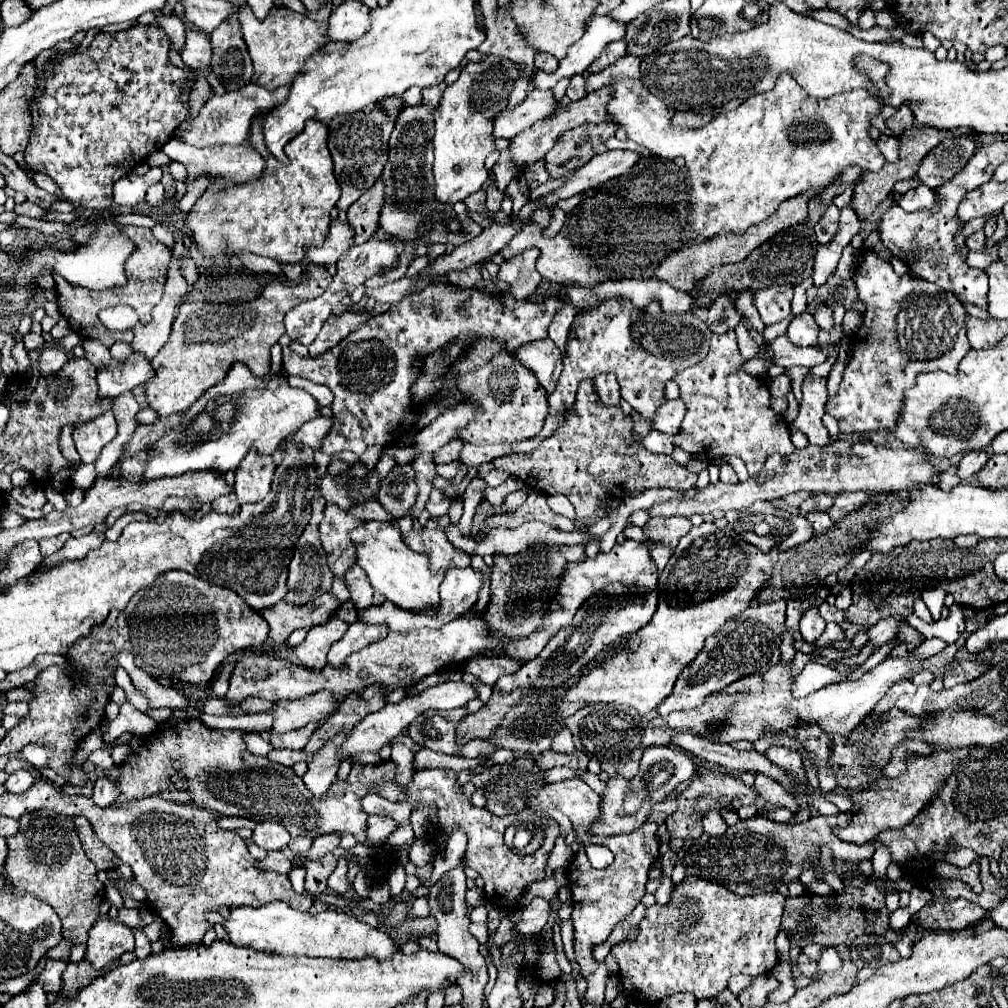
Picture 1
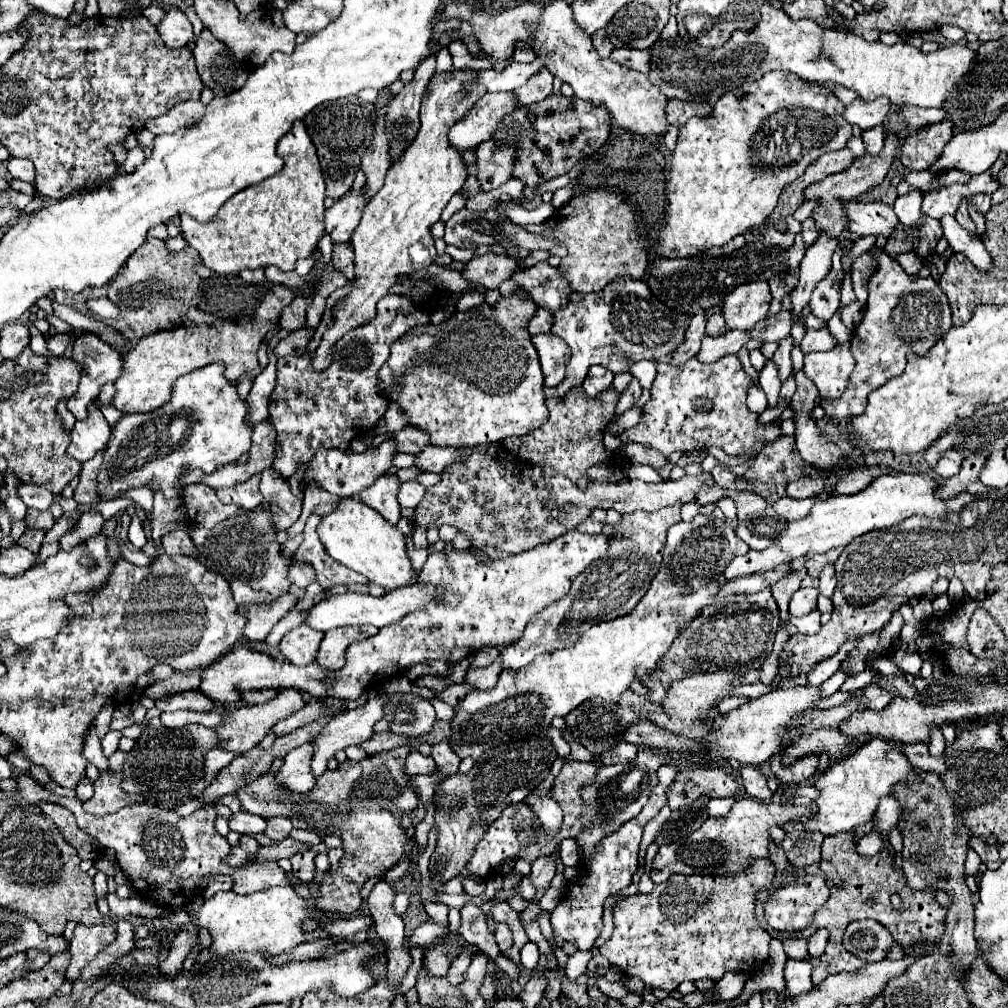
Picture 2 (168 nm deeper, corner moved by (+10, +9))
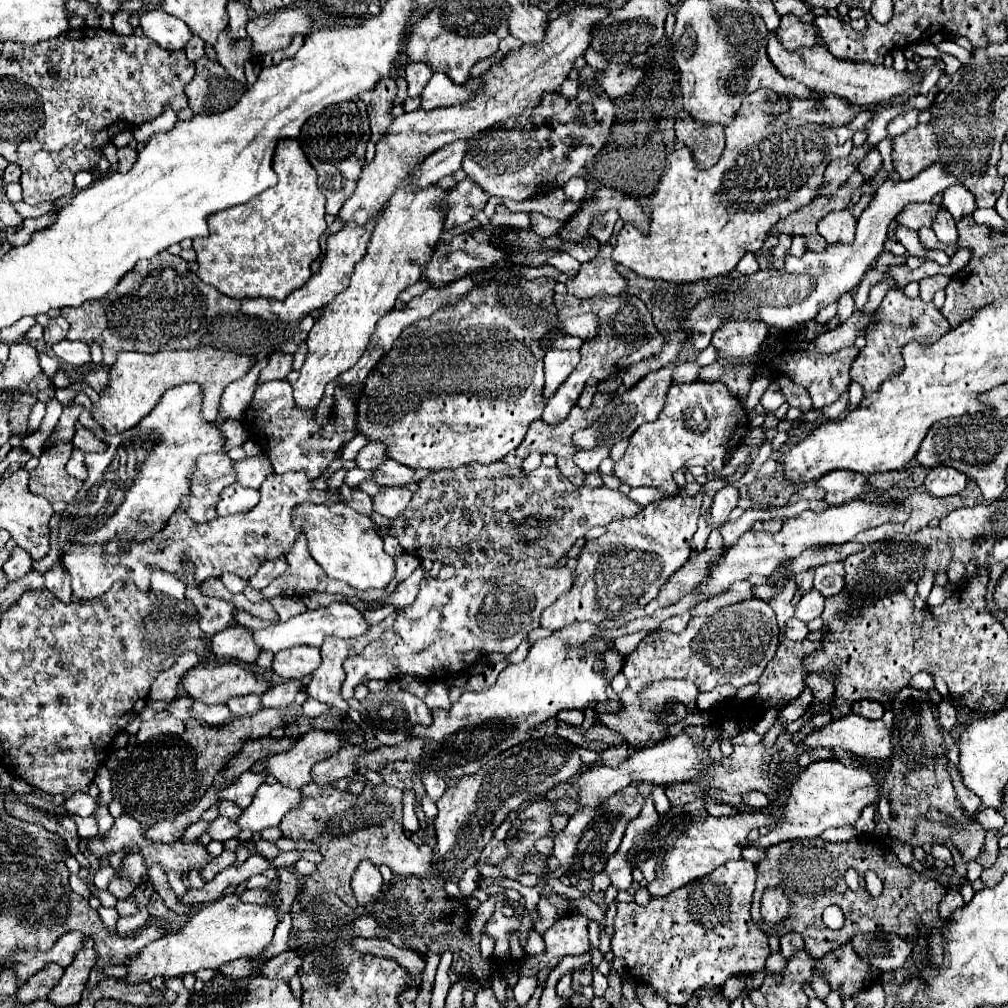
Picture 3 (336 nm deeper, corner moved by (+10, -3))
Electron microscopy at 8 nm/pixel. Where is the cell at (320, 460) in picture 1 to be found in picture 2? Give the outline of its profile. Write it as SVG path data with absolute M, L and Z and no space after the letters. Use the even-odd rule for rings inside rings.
M292 563L290 571L288 571L288 581L292 585L306 587L312 581L316 581L316 571L312 571L312 567L308 567L308 563Z

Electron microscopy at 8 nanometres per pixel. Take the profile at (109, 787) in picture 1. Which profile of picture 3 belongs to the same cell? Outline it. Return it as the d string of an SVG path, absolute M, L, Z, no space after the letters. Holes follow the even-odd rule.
M76 793L68 799L64 799L62 809L68 815L80 815L80 817L90 817L98 807L98 801L94 797L90 797L88 793Z

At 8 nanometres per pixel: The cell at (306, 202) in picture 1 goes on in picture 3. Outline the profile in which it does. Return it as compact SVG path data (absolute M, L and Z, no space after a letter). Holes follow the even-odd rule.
M280 139L274 151L272 169L278 173L276 187L262 191L240 207L232 207L228 211L220 211L220 215L212 215L212 219L208 219L210 235L194 241L194 251L198 255L198 277L232 299L268 297L282 301L310 279L310 265L320 255L318 237L326 229L326 221L324 195L316 185L316 169L308 163L296 139Z

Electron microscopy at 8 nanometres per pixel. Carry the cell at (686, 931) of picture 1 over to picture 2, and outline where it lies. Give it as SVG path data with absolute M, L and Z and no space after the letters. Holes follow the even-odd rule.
M756 859L746 875L672 875L666 883L654 885L652 893L630 895L616 905L614 933L600 947L600 953L616 965L622 975L636 977L644 985L664 991L674 991L682 981L710 979L716 983L726 971L740 971L746 975L758 973L768 961L768 945L772 937L758 925L754 903L756 895L772 885L774 875L776 869L768 859Z

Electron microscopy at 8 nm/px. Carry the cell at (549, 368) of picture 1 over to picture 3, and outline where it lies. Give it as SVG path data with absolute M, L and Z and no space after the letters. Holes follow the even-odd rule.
M550 349L544 357L544 375L546 375L546 383L544 383L544 397L552 397L556 393L556 389L560 387L560 383L576 369L580 361L580 351L558 351L558 349Z

